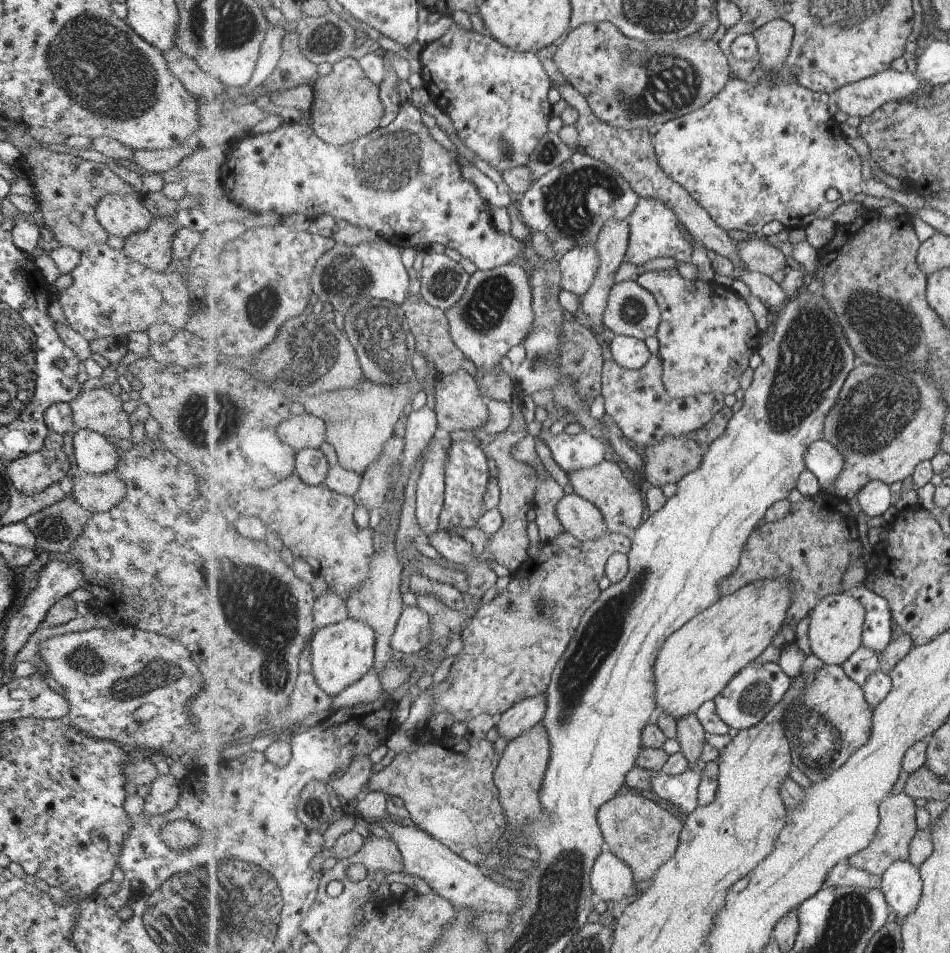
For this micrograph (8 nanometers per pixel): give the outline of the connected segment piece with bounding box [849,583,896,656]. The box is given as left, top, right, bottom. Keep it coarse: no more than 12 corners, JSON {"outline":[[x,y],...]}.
{"outline":[[851,588],[867,609],[862,644],[881,656],[895,636],[890,602]]}

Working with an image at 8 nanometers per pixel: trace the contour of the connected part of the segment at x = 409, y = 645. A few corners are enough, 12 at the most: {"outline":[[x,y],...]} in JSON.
{"outline":[[417,604],[399,619],[393,648],[406,657],[429,644],[431,615]]}

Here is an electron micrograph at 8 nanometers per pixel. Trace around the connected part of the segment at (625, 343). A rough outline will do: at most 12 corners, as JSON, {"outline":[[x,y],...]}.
{"outline":[[616,335],[613,360],[626,369],[643,368],[652,355],[643,340]]}

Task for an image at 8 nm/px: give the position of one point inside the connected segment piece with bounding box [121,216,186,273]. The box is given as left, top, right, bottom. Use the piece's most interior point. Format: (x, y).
(151, 248)

